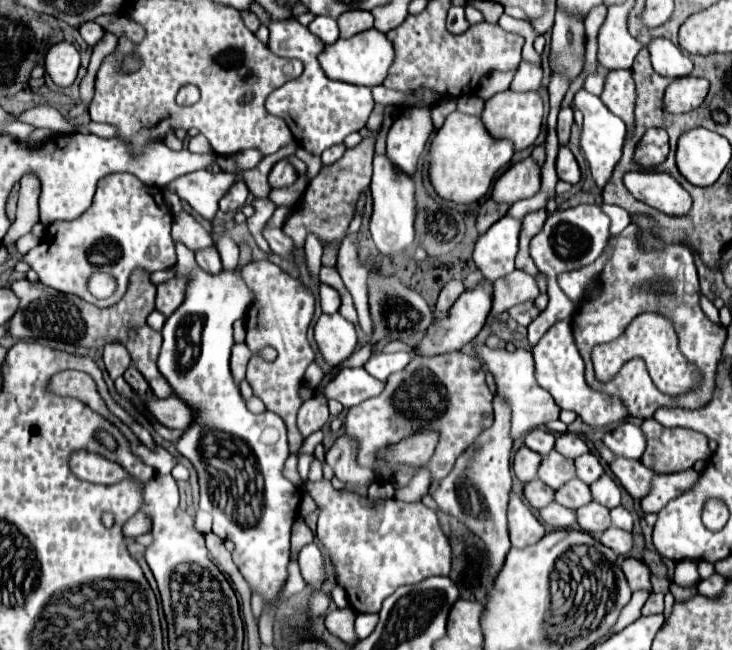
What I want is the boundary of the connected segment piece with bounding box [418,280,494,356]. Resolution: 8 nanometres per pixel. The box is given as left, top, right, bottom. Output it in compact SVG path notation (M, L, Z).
M482 280L478 282L474 288L468 288L462 292L462 296L454 302L448 318L444 320L436 320L430 328L428 328L428 334L424 336L424 340L418 344L418 354L424 354L424 356L436 356L436 354L446 354L446 352L454 352L454 350L460 350L464 344L468 344L484 326L486 322L486 316L490 314L492 310L492 294L494 294L494 288L492 288L492 282L488 280Z

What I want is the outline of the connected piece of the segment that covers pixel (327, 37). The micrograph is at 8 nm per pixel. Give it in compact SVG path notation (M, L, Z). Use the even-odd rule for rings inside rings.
M316 16L310 24L308 24L308 30L312 34L316 34L324 44L334 44L340 36L338 32L338 24L332 16Z

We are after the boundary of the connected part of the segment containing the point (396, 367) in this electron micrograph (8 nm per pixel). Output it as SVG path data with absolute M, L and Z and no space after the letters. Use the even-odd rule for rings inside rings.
M378 352L378 354L370 356L370 360L364 364L364 368L368 374L372 374L374 378L384 382L390 374L404 370L408 366L408 362L410 362L408 352L392 352L392 354Z

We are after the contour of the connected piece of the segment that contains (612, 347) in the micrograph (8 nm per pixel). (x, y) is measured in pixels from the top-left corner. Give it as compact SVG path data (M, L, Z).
M654 312L638 314L632 324L626 328L626 332L610 342L610 344L600 344L592 352L592 362L594 362L594 372L600 382L610 382L622 368L622 364L630 362L632 358L640 358L646 362L648 374L654 380L654 384L666 392L666 394L686 394L694 388L694 370L688 366L684 356L676 356L676 332L674 324L670 324L670 318Z

